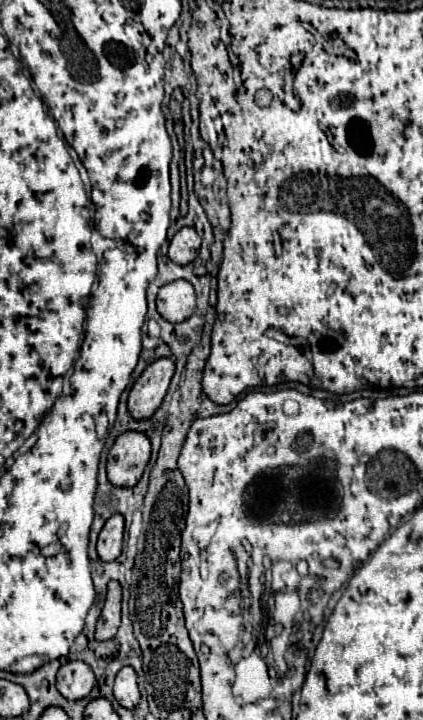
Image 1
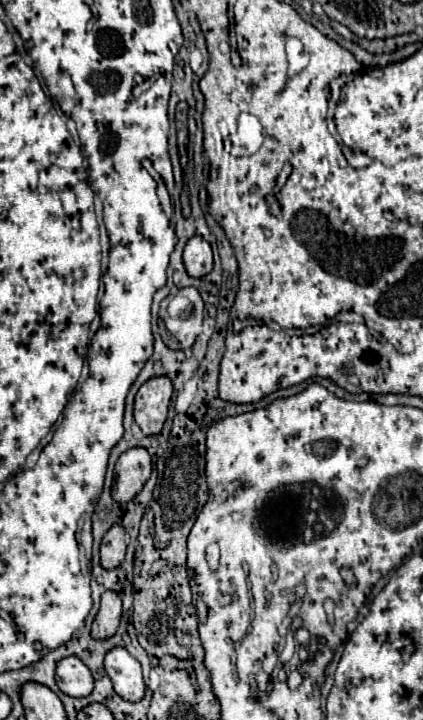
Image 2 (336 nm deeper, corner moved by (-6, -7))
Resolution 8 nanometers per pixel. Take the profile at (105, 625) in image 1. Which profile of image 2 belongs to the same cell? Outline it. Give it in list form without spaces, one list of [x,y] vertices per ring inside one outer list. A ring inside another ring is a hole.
[[[106,591],[102,595],[100,611],[98,611],[94,625],[92,625],[92,637],[100,639],[100,641],[110,639],[118,629],[120,615],[122,615],[122,599],[114,591]]]

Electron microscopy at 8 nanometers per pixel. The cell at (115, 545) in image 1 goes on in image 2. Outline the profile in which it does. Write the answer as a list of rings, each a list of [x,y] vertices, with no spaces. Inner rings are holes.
[[[112,525],[102,539],[100,559],[104,569],[116,569],[126,555],[126,531],[122,525]]]

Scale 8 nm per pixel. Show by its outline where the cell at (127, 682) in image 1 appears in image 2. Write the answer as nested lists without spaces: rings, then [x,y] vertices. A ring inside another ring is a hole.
[[[116,647],[108,651],[104,659],[104,667],[114,683],[114,691],[122,699],[130,703],[138,703],[144,697],[146,685],[142,679],[142,667],[124,647]]]

